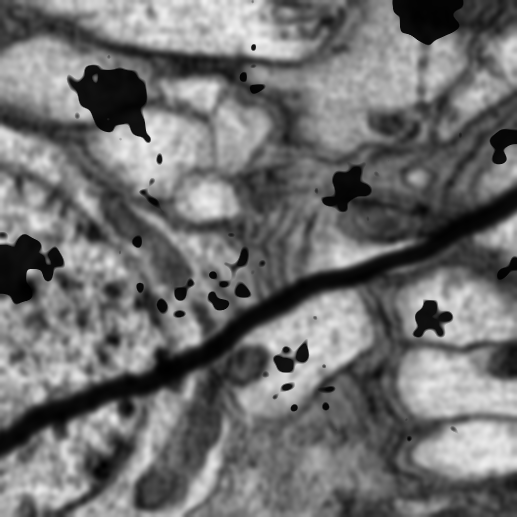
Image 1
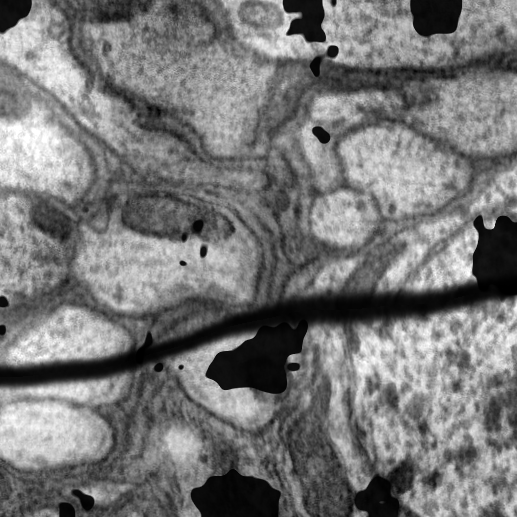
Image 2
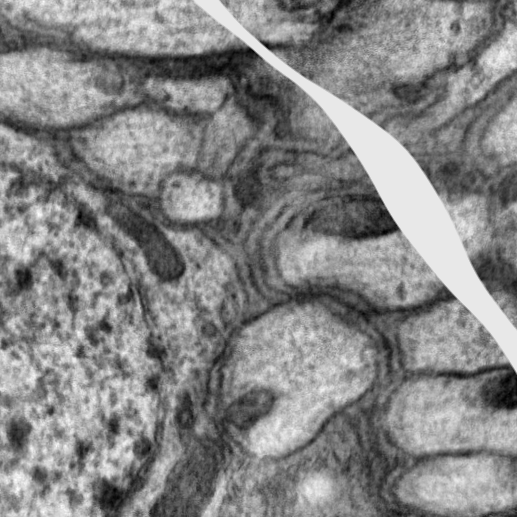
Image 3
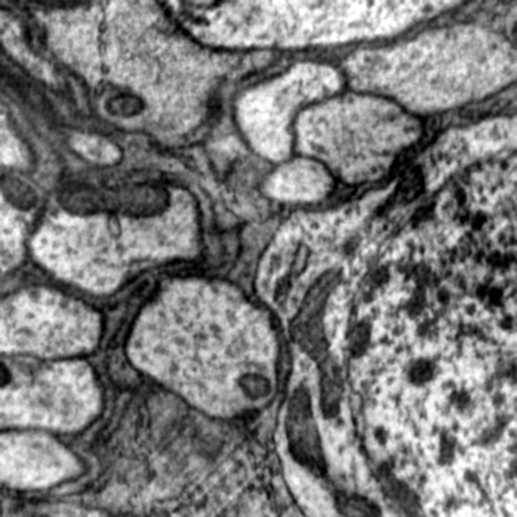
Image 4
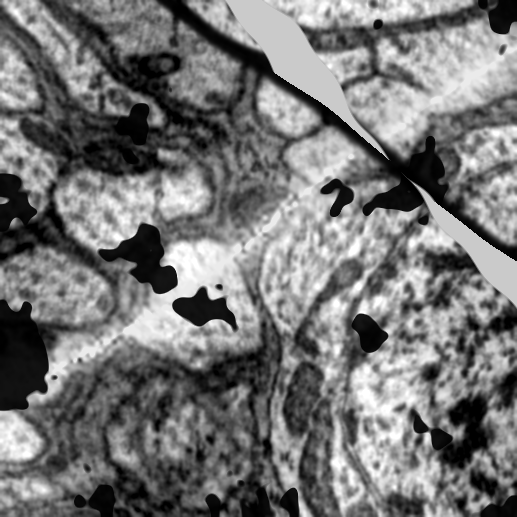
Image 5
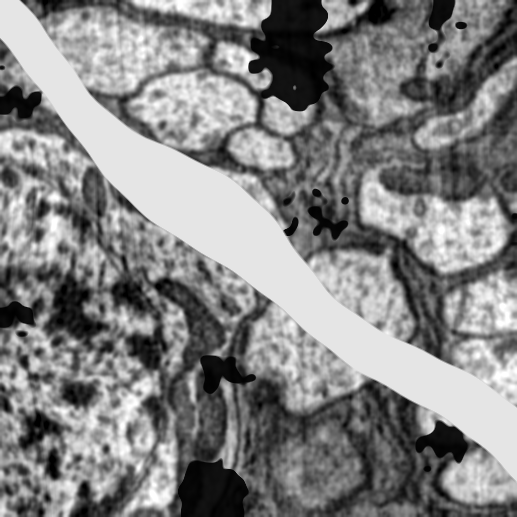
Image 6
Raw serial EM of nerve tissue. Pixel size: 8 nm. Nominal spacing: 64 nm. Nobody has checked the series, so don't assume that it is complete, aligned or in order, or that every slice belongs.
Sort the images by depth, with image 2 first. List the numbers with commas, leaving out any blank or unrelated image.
2, 3, 1, 4, 6, 5

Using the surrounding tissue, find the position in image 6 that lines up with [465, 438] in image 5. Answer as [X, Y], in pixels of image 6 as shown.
[41, 447]

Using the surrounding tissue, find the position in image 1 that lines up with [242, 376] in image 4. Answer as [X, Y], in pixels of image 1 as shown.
[265, 350]

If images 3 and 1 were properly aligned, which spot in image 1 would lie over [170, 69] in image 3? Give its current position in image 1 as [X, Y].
[164, 68]

